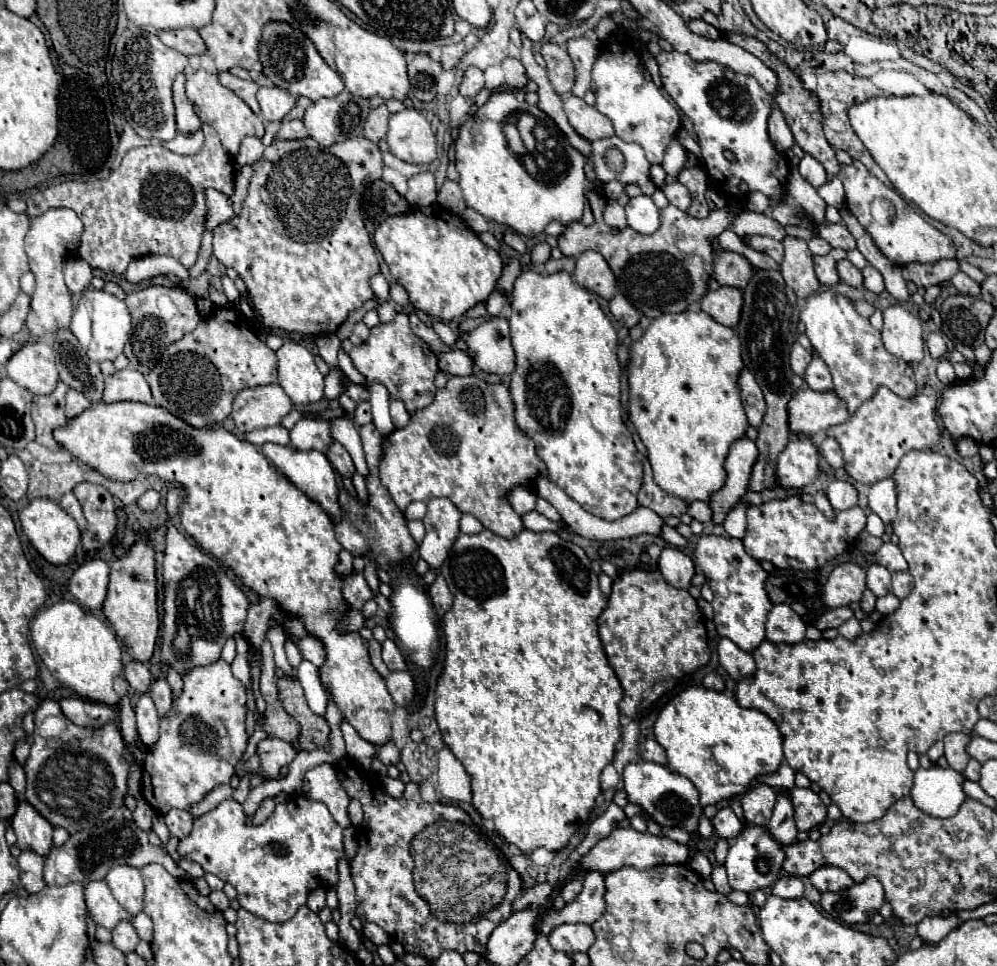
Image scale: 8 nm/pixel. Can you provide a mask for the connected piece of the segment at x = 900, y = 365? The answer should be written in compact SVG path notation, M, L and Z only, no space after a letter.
M822 291L806 299L800 319L806 325L806 335L814 351L830 367L836 393L848 403L848 411L854 413L864 401L868 401L878 385L890 387L900 397L912 397L916 393L916 381L910 363L888 353L880 331L872 329L870 321L860 317L854 303L834 291Z

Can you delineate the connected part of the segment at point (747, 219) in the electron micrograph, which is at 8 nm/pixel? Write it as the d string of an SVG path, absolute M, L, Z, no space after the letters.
M754 211L738 213L736 219L732 221L732 229L738 235L766 235L776 241L782 241L786 237L786 231L778 221L774 221L764 213L754 213Z

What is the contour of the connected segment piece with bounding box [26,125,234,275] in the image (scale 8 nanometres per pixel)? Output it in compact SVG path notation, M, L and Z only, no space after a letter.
M206 125L206 141L204 147L194 155L178 155L168 151L162 145L148 145L148 147L136 147L126 153L120 167L112 171L106 179L94 179L92 181L64 181L52 187L46 187L44 191L36 191L32 197L28 197L28 217L36 217L52 207L70 207L78 213L78 217L84 223L84 233L80 239L78 255L90 263L92 269L110 271L116 275L122 275L126 271L126 265L144 255L168 255L180 261L186 269L190 269L196 263L200 241L204 233L204 217L206 217L206 197L202 197L202 191L208 187L216 187L218 191L232 195L234 191L234 163L230 155L224 151L218 133Z

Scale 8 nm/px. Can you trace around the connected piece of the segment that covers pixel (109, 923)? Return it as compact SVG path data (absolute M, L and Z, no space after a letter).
M104 881L88 883L84 895L86 895L88 911L90 911L92 919L96 921L96 925L102 925L108 931L112 931L120 921L132 919L132 915L128 911L124 911L122 905L112 897L112 893Z

